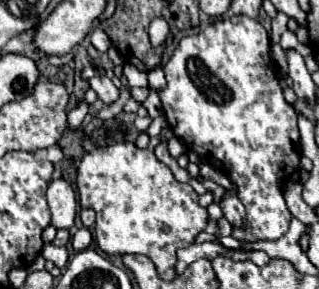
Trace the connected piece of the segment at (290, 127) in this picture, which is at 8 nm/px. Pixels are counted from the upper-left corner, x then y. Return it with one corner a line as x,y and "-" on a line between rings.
230,16
230,18
218,18
214,20
204,32
196,34
196,36
186,36
180,40
178,48
174,50
174,56
170,58
170,62
166,62
164,66
164,74
166,74
166,80
168,80
168,86
158,92
160,94
160,100
162,100
162,108
164,108
164,116
166,116
166,122
170,124
174,136
194,154
200,156
202,162
222,170
230,182
236,186
236,194
240,198
240,202
244,204
246,208
246,226
242,228
232,228
232,238
236,240
242,240
242,242
258,242
258,240
278,240
280,236
286,234
288,230
288,224
290,224
290,210
284,202
284,184
292,178
292,174
298,170
298,164
300,164
300,132
298,132
298,124
296,124
296,114
294,114
294,106
288,104
284,100
284,94
282,94
282,86
278,82
278,72
276,72
276,66
274,66
274,60
270,58
270,38
268,38
268,32
262,28
262,24
254,18
242,18
242,16

